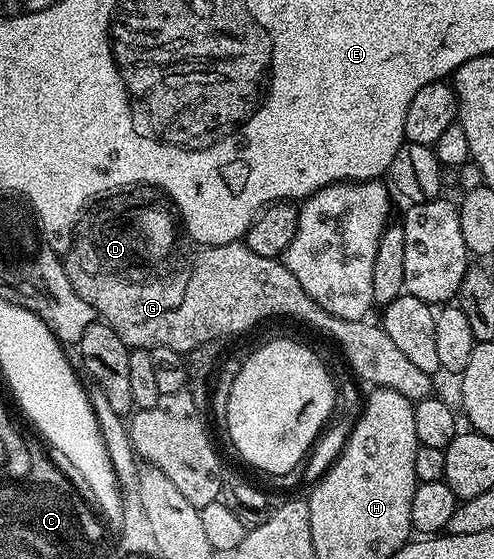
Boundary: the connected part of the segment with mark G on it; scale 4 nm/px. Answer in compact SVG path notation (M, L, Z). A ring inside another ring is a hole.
M244 242L199 247L190 254L190 268L198 268L200 272L188 272L188 278L178 278L182 280L180 286L172 286L172 278L166 282L164 276L164 282L154 282L150 288L130 286L104 290L98 282L82 282L82 264L76 262L76 254L65 253L64 263L74 296L84 298L131 350L167 348L185 354L202 344L214 344L221 336L246 332L269 316L291 316L310 328L327 332L342 347L359 381L367 380L374 388L396 390L396 394L404 394L404 398L412 402L427 400L435 391L431 373L414 365L377 323L369 324L366 318L342 320L325 312L304 294L304 286L292 278L281 259L252 254ZM74 266L80 270L74 270Z

